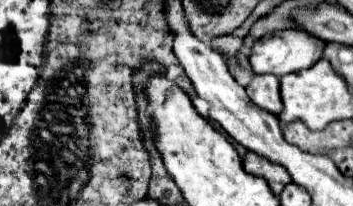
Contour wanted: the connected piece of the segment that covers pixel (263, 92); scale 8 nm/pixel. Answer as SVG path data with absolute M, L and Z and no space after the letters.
M254 75L250 85L246 87L248 97L262 109L270 113L278 113L280 109L280 81L274 75Z

